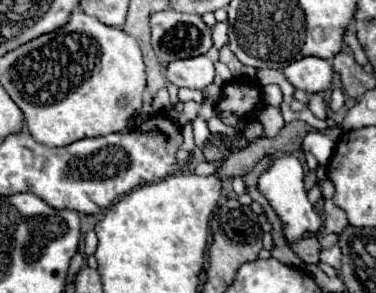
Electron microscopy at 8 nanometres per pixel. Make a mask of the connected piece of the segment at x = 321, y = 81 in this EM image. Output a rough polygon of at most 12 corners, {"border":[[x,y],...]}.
{"border":[[302,58],[284,76],[306,94],[332,88],[332,62]]}

